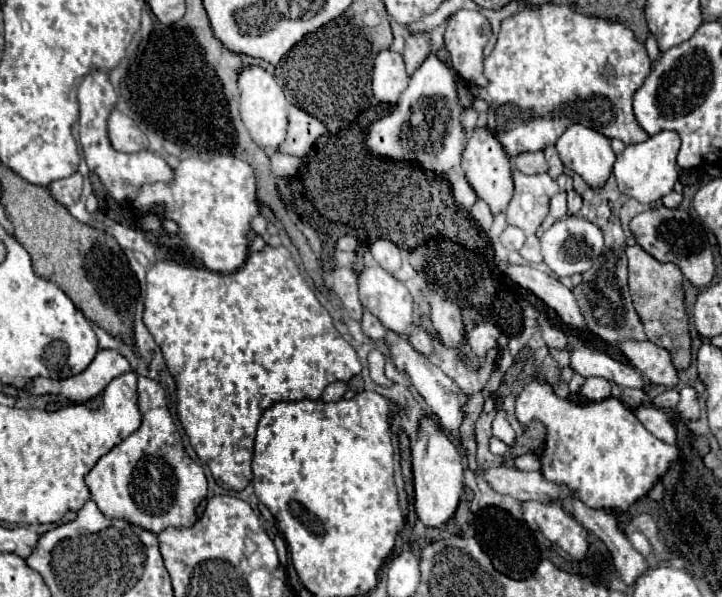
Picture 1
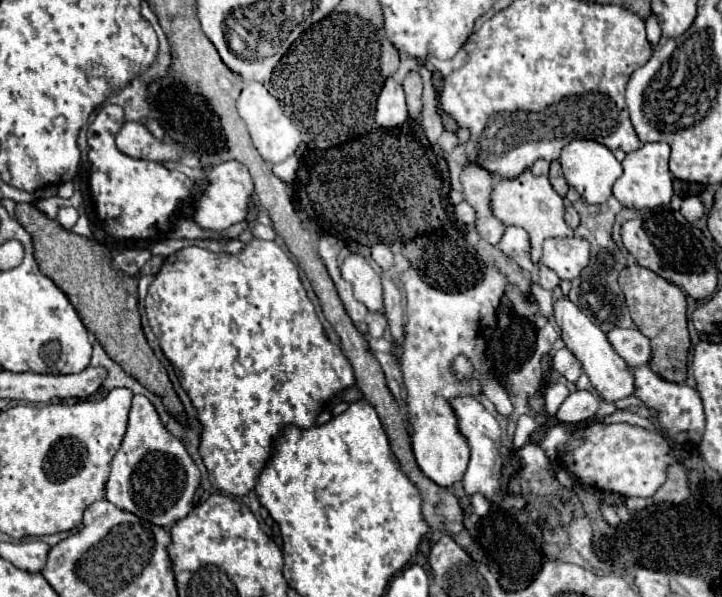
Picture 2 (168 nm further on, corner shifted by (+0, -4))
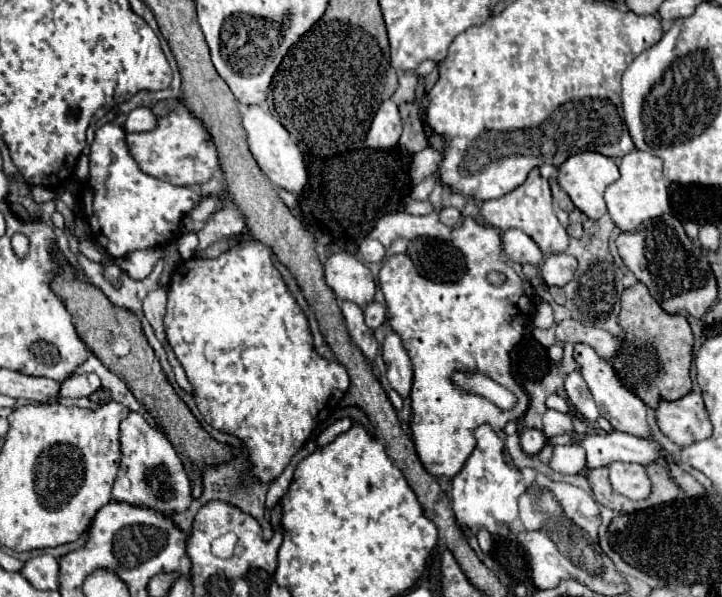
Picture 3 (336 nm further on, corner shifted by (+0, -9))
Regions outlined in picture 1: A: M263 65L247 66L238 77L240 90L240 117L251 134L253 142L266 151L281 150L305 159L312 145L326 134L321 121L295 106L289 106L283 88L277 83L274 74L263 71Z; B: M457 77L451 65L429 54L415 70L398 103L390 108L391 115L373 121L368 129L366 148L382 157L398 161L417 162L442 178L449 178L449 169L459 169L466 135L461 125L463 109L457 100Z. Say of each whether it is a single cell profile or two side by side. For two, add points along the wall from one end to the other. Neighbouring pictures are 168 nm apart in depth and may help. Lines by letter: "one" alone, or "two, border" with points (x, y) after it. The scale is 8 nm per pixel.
A: two, border (289, 106), (287, 108), (288, 122), (285, 139), (278, 149)
B: one

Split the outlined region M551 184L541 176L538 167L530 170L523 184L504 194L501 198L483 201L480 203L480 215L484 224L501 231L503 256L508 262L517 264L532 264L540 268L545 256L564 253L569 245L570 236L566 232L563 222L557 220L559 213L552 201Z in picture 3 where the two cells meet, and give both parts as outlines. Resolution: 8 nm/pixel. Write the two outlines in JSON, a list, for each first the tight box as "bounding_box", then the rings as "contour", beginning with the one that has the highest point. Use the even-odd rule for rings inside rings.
[{"bounding_box":[480,167,570,256],"contour":[[[538,167],[531,169],[525,182],[511,192],[504,194],[501,198],[480,203],[480,215],[483,217],[484,224],[499,229],[501,233],[511,229],[522,230],[539,245],[544,256],[564,253],[569,245],[570,236],[566,232],[564,222],[561,226],[561,222],[557,220],[555,212],[559,212],[552,201],[550,185],[541,176]]]},{"bounding_box":[502,229,545,268],"contour":[[[511,229],[502,233],[503,256],[508,262],[517,264],[532,264],[540,268],[545,256],[539,245],[522,230]]]}]

